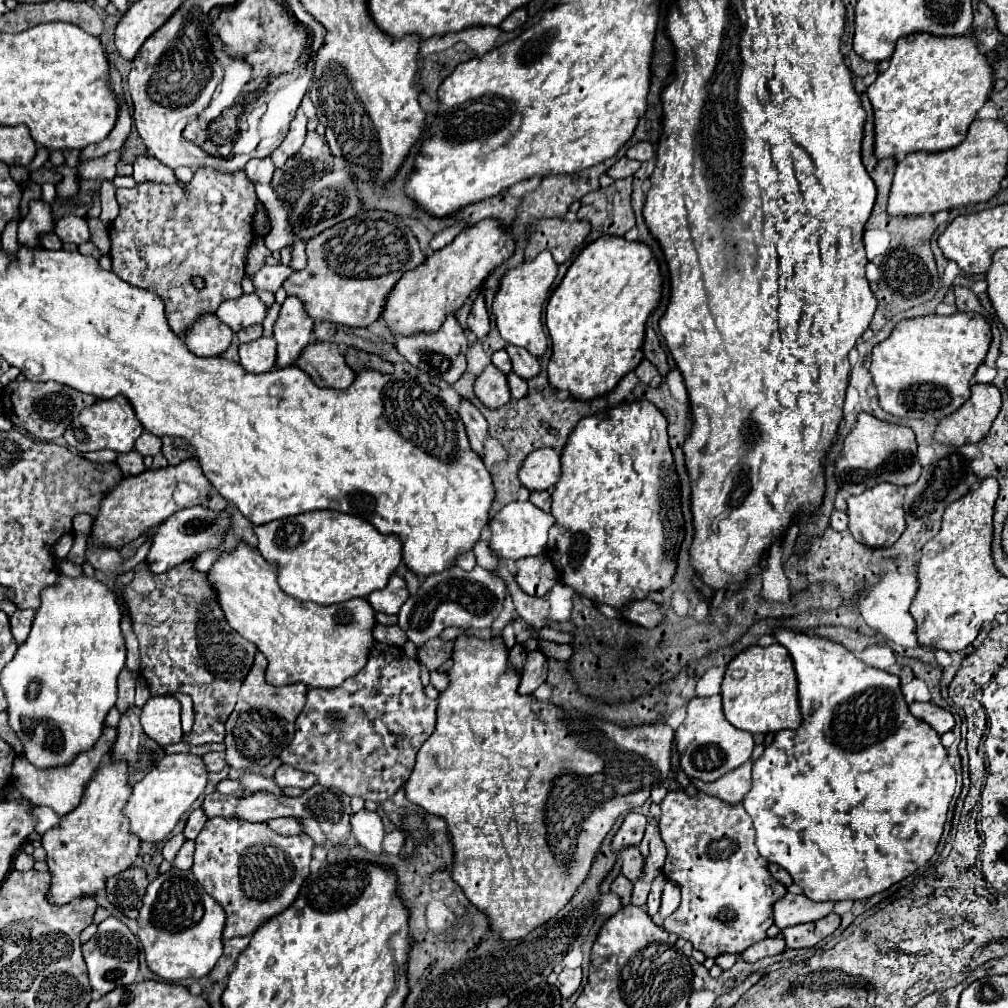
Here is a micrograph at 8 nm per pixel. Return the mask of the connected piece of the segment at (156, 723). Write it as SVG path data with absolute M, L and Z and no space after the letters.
M156 696L144 704L140 714L144 732L160 746L176 744L182 740L180 728L180 702L174 696Z

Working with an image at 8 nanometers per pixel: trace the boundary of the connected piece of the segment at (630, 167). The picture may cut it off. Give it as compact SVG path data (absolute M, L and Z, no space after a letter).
M624 156L624 158L620 158L606 174L608 174L610 178L614 178L614 180L622 180L622 178L634 176L638 168L640 168L640 162L634 162L634 160L630 160L630 158Z

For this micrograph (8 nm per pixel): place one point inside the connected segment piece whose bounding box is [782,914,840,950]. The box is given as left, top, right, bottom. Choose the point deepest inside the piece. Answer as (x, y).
(804, 935)

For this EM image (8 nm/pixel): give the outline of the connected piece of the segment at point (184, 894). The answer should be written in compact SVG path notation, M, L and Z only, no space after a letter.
M172 868L166 874L158 874L148 884L142 902L144 902L144 906L138 916L138 926L140 926L138 938L144 946L148 968L168 982L206 976L214 968L218 958L222 956L222 930L226 926L226 912L220 904L214 902L214 898L204 890L204 886L200 886L200 882L194 878L192 870Z

